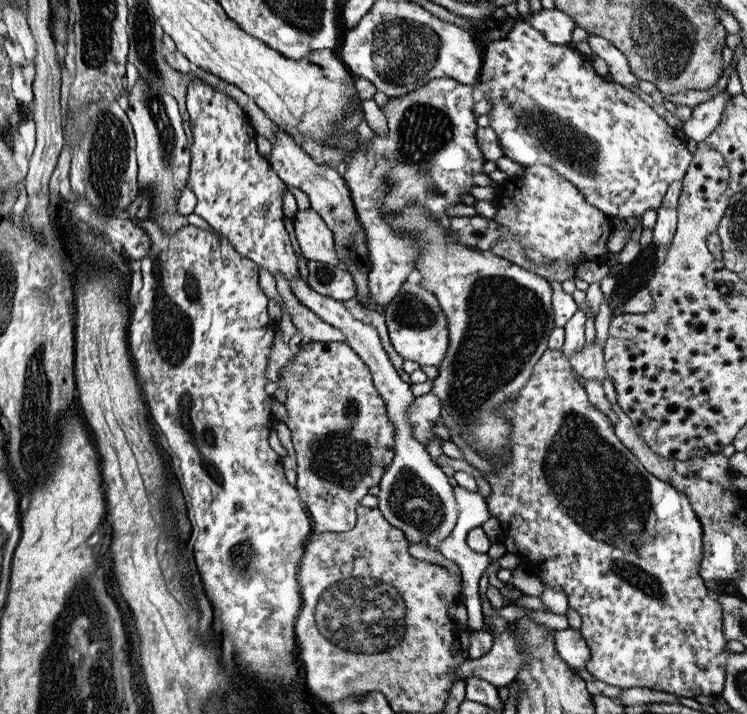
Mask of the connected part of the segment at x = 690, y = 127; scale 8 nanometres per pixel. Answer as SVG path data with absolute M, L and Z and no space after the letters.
M719 94L719 96L713 96L711 100L707 102L701 102L693 108L691 116L687 122L683 122L683 134L693 140L695 144L699 142L705 142L707 136L719 126L719 120L721 120L721 114L725 110L725 104L729 100L729 94Z

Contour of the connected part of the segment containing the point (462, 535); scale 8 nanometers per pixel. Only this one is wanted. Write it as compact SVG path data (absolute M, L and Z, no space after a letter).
M455 486L453 488L453 494L455 494L455 502L457 502L457 508L459 508L459 516L457 516L457 524L455 524L455 530L441 542L439 546L439 554L445 556L447 560L453 560L453 564L459 566L459 572L461 572L461 600L463 600L463 606L467 610L467 616L469 616L469 632L479 632L479 630L485 630L485 616L483 616L483 600L479 596L479 578L481 574L489 568L489 554L477 554L473 552L469 546L467 546L467 534L481 526L485 520L491 518L489 514L489 506L487 506L487 500L483 500L483 496L479 492L467 492L465 488L461 486Z

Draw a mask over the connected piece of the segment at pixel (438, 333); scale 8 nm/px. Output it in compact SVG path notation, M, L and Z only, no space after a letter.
M411 274L403 286L403 290L385 304L385 324L387 334L391 340L393 350L403 360L419 362L421 366L441 366L447 350L449 350L449 330L447 330L447 316L441 310L435 294L423 290L419 284L419 274Z

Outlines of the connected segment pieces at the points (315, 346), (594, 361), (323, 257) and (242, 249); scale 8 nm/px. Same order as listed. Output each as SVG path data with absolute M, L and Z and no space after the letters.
M301 342L297 344L299 346L299 352L295 356L291 356L293 360L281 370L281 378L279 378L279 388L285 390L285 418L281 420L289 430L291 430L291 442L293 442L293 448L295 448L295 460L297 460L297 490L301 492L301 498L303 502L307 502L307 510L311 514L311 520L315 520L315 534L347 534L347 532L353 532L355 524L357 524L357 506L361 504L361 500L369 494L369 488L373 486L379 486L383 474L387 472L387 468L391 466L393 458L395 458L395 424L391 422L389 414L387 414L387 408L385 408L385 400L383 396L379 394L377 386L375 386L375 378L371 376L365 360L359 356L359 352L355 352L349 344L345 342Z
M597 338L583 346L577 354L571 356L571 366L579 372L581 378L585 380L601 380L607 376L605 372L605 354L603 354L603 348L601 344L597 342Z
M299 210L295 214L293 226L295 226L295 236L297 236L295 242L299 242L299 250L305 260L315 260L327 266L343 268L337 248L335 248L335 234L317 212Z
M185 102L185 110L189 114L189 120L193 122L191 136L193 144L189 148L191 152L191 166L189 166L189 180L187 186L193 190L197 196L197 206L193 214L199 214L207 224L225 236L235 250L251 258L259 268L273 272L281 272L285 278L297 276L297 266L295 266L295 252L291 248L291 240L285 232L283 218L285 218L285 206L287 206L287 184L281 180L279 172L269 166L269 162L257 154L257 144L255 144L255 130L249 126L245 112L199 112L203 106L189 106Z

